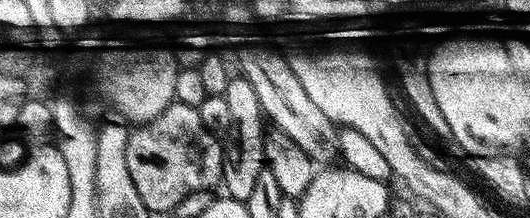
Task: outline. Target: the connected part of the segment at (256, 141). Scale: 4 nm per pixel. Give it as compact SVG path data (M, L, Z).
M242 74L229 79L223 96L226 98L226 103L228 103L234 126L224 149L222 188L228 191L225 193L231 199L247 202L254 186L258 183L258 174L262 174L262 170L266 167L264 162L266 117L262 106L258 102L258 94L255 92L254 86L250 86L250 82Z

